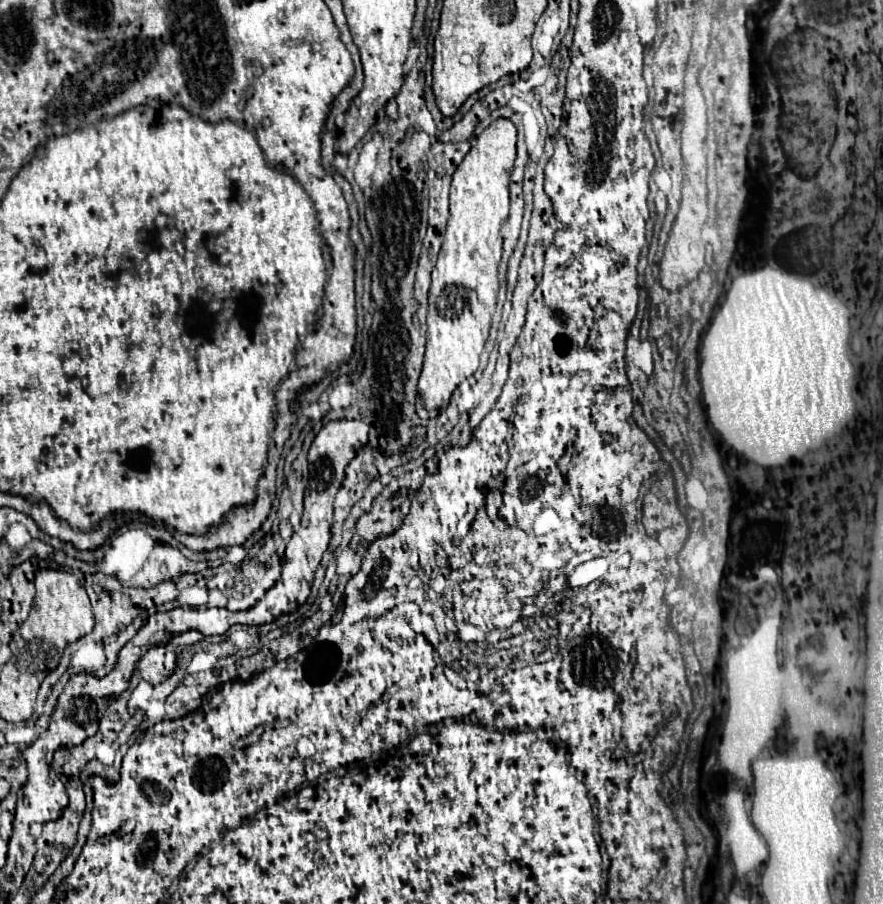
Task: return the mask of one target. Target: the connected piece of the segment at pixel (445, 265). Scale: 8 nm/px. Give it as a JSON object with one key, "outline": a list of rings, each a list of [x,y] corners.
{"outline":[[[497,118],[497,122],[491,122],[491,126],[477,136],[475,146],[453,174],[451,216],[429,290],[427,350],[419,378],[419,396],[425,407],[415,405],[421,419],[428,419],[431,410],[441,412],[447,408],[455,388],[479,368],[479,356],[489,338],[491,316],[499,292],[497,266],[503,242],[501,226],[509,216],[509,178],[517,152],[515,144],[515,124],[507,118]]]}

